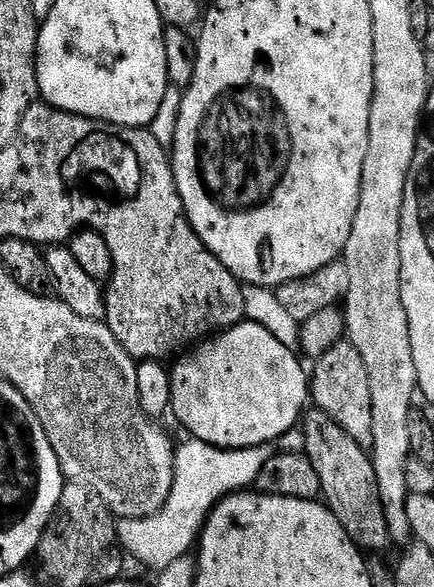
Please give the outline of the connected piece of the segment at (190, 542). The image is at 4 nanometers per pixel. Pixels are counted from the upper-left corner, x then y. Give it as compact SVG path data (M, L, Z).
M185 439L175 449L175 479L167 503L146 517L122 517L117 521L116 544L130 558L152 571L171 567L175 559L194 552L201 529L210 511L232 493L248 490L263 471L263 463L275 452L272 444L252 445L246 449L220 449L196 439Z

